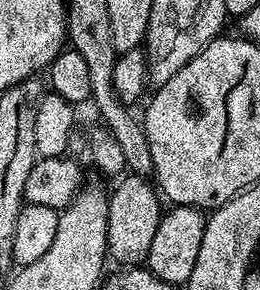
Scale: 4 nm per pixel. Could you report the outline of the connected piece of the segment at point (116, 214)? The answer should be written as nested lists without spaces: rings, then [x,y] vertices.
[[[127,173],[117,179],[118,187],[109,191],[108,197],[108,236],[106,248],[111,259],[114,258],[126,268],[134,268],[145,263],[148,248],[152,248],[152,239],[156,237],[156,228],[164,213],[164,202],[155,183]]]

